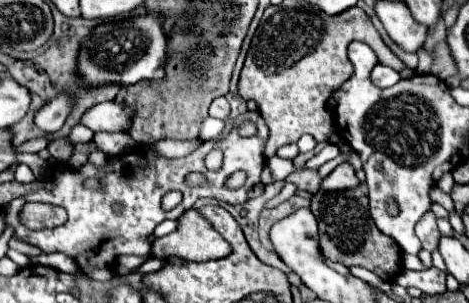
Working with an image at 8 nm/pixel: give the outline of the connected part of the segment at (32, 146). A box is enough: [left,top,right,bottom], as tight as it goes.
[16,139,48,153]

